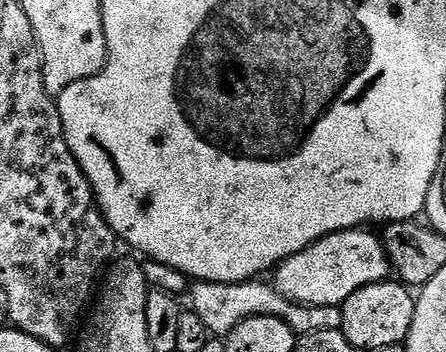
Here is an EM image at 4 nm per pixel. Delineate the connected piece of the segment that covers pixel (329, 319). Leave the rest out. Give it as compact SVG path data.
M252 280L234 285L218 285L216 283L195 283L188 296L193 304L192 312L198 315L205 331L212 336L226 336L239 323L255 317L283 318L298 334L320 332L322 330L337 331L342 322L341 305L311 307L295 302L281 295L271 284L262 284Z

